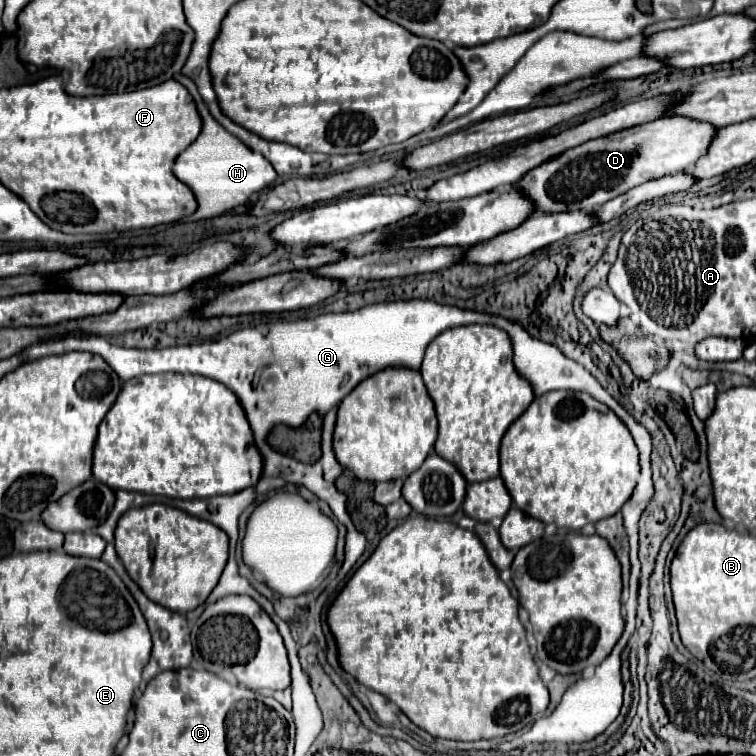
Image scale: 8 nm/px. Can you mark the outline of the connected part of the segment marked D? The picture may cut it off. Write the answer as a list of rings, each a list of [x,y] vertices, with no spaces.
[[[685,118],[653,120],[575,146],[565,154],[559,154],[557,158],[551,158],[549,162],[529,170],[529,174],[525,174],[517,186],[521,186],[519,190],[539,212],[593,210],[647,180],[691,168],[693,162],[705,154],[713,134],[713,126]]]

